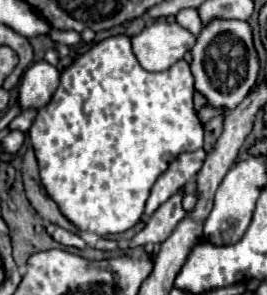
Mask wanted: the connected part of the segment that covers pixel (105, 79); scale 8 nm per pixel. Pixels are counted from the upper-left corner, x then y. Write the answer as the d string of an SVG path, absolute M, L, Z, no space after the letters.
M117 35L117 37L109 37L105 41L101 41L99 45L95 45L93 49L89 49L85 55L81 55L77 61L73 61L73 65L69 65L63 73L61 73L61 85L57 87L53 99L39 109L31 129L29 129L29 139L39 163L39 171L41 171L41 183L47 191L47 195L57 203L57 207L61 209L61 213L79 229L79 231L91 231L97 235L109 235L109 233L123 233L127 229L131 229L143 215L145 209L145 201L149 197L149 191L153 187L153 183L157 181L157 177L169 167L169 163L185 151L197 151L203 147L203 125L199 121L197 111L193 109L193 93L195 93L195 85L193 85L193 73L189 69L189 65L185 61L177 61L171 69L161 71L161 73L149 73L145 69L139 67L139 61L135 59L135 55L131 53L131 39L125 35Z

